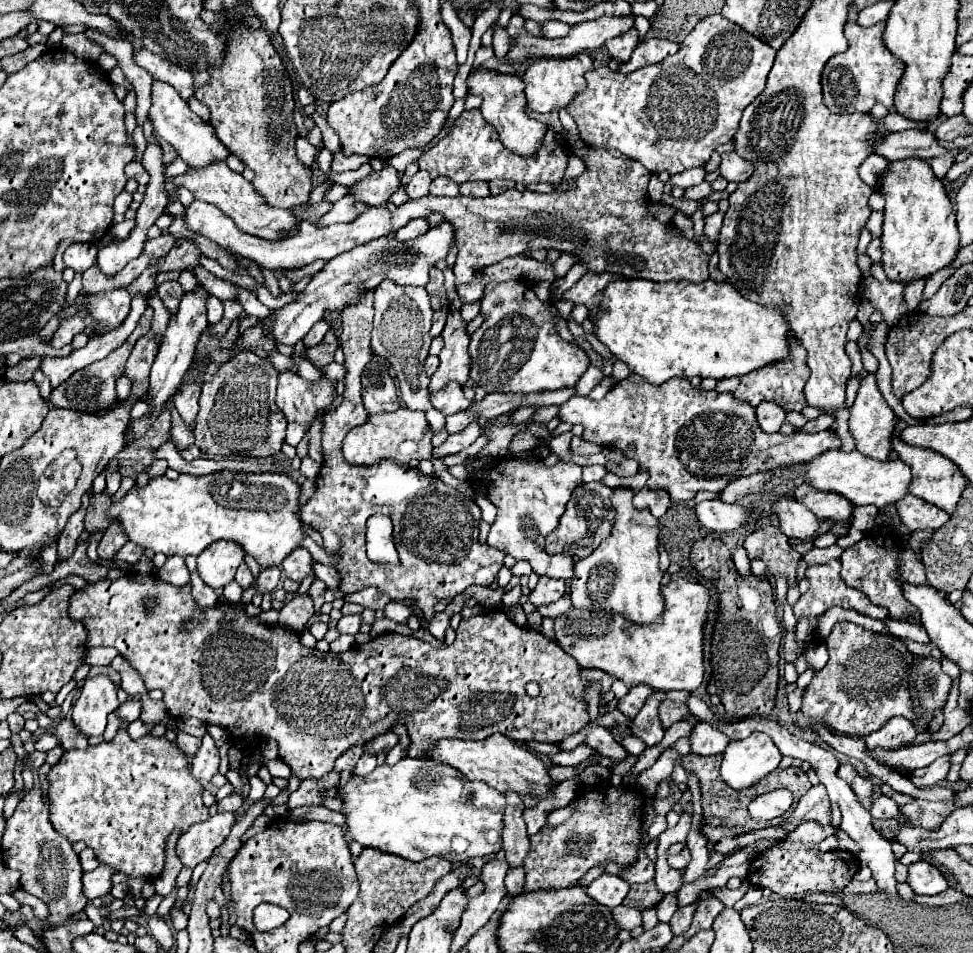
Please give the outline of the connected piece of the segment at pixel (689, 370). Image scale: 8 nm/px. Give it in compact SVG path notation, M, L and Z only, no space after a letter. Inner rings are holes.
M616 279L602 293L602 303L594 317L596 337L608 351L624 361L632 373L642 379L660 385L672 377L690 379L694 375L724 379L740 377L758 367L788 357L788 321L782 311L774 307L762 307L742 297L730 283L718 283L706 279L702 283L692 281L666 281L654 283L646 279Z

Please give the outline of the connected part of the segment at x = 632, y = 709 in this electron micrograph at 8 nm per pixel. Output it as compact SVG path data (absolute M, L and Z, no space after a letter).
M638 685L638 687L632 687L630 689L630 693L624 697L624 699L620 699L620 703L618 703L618 709L628 717L628 719L634 719L636 717L636 713L642 709L642 705L644 705L644 701L650 697L650 687L646 687L646 685Z

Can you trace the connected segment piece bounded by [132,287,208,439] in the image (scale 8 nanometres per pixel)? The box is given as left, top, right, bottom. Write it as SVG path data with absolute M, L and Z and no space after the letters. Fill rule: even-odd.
M198 287L192 293L186 293L182 303L180 303L178 313L170 319L166 335L164 335L164 341L162 341L162 345L158 349L158 355L156 355L156 361L154 361L152 373L150 373L150 391L148 393L152 395L152 403L150 403L152 411L150 411L148 419L134 421L134 427L132 427L134 429L134 439L142 437L150 429L150 425L156 421L158 413L162 411L164 401L168 401L176 393L178 383L182 381L182 375L186 373L186 367L190 367L190 363L194 359L194 347L198 343L198 337L208 325L208 321L206 321L206 299L208 299L208 293L202 287Z

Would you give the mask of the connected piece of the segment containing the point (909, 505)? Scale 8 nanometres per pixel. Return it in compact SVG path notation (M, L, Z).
M906 495L906 499L900 499L896 503L896 507L898 507L898 515L900 515L902 523L910 531L936 529L936 527L942 527L950 519L950 513L946 513L940 507L934 507L932 503L926 503L924 499L918 499L914 495Z

